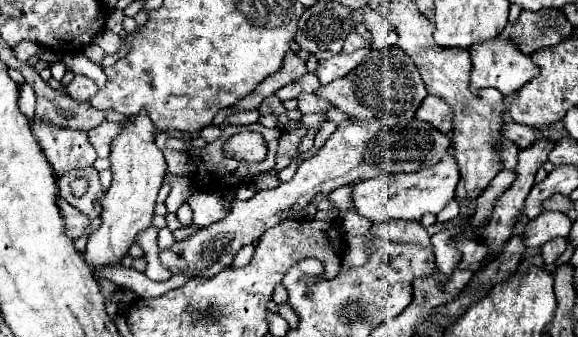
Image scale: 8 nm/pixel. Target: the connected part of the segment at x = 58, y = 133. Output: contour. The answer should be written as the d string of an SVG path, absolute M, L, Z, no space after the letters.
M30 120L32 132L44 152L44 158L54 168L54 176L64 176L72 170L82 170L94 164L96 150L88 142L86 132L58 128L48 122Z

